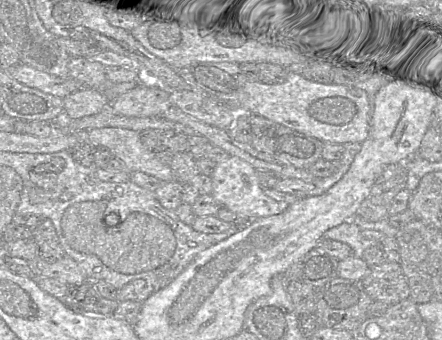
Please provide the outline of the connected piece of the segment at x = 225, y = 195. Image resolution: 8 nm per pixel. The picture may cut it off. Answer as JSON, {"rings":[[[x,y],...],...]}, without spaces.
{"rings":[[[230,156],[225,161],[217,163],[211,176],[213,187],[212,197],[228,210],[246,216],[247,218],[268,217],[282,213],[285,206],[265,194],[261,186],[257,170],[239,157]]]}

